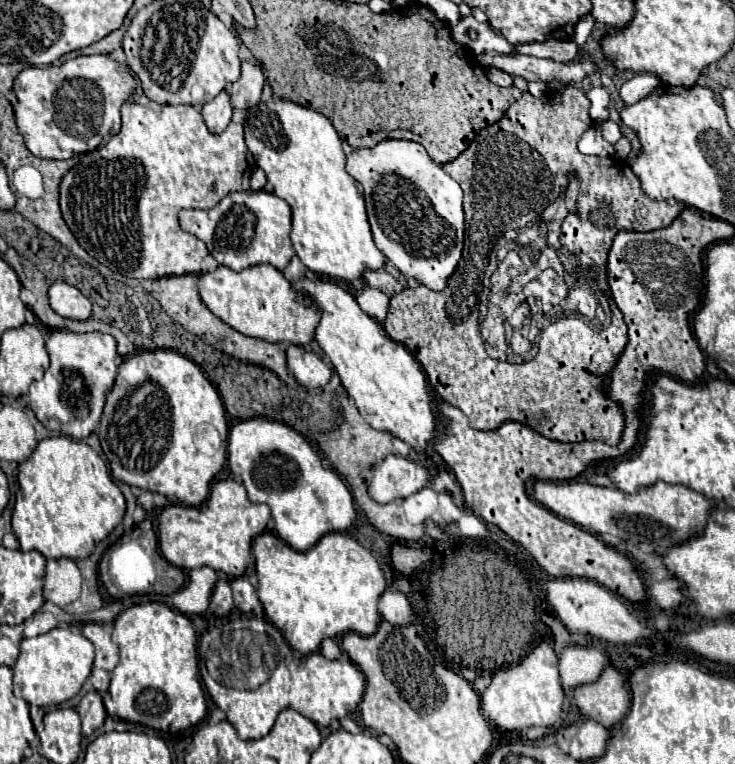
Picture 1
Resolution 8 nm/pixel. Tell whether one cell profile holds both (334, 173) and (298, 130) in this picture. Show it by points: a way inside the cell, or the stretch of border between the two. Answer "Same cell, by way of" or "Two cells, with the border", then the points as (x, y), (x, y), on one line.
Same cell, by way of (314, 153)

